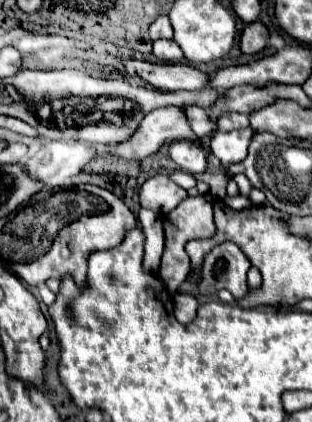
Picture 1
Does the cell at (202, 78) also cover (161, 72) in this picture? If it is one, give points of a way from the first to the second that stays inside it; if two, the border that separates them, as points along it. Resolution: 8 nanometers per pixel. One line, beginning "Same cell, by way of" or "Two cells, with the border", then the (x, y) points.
Same cell, by way of (182, 75)

